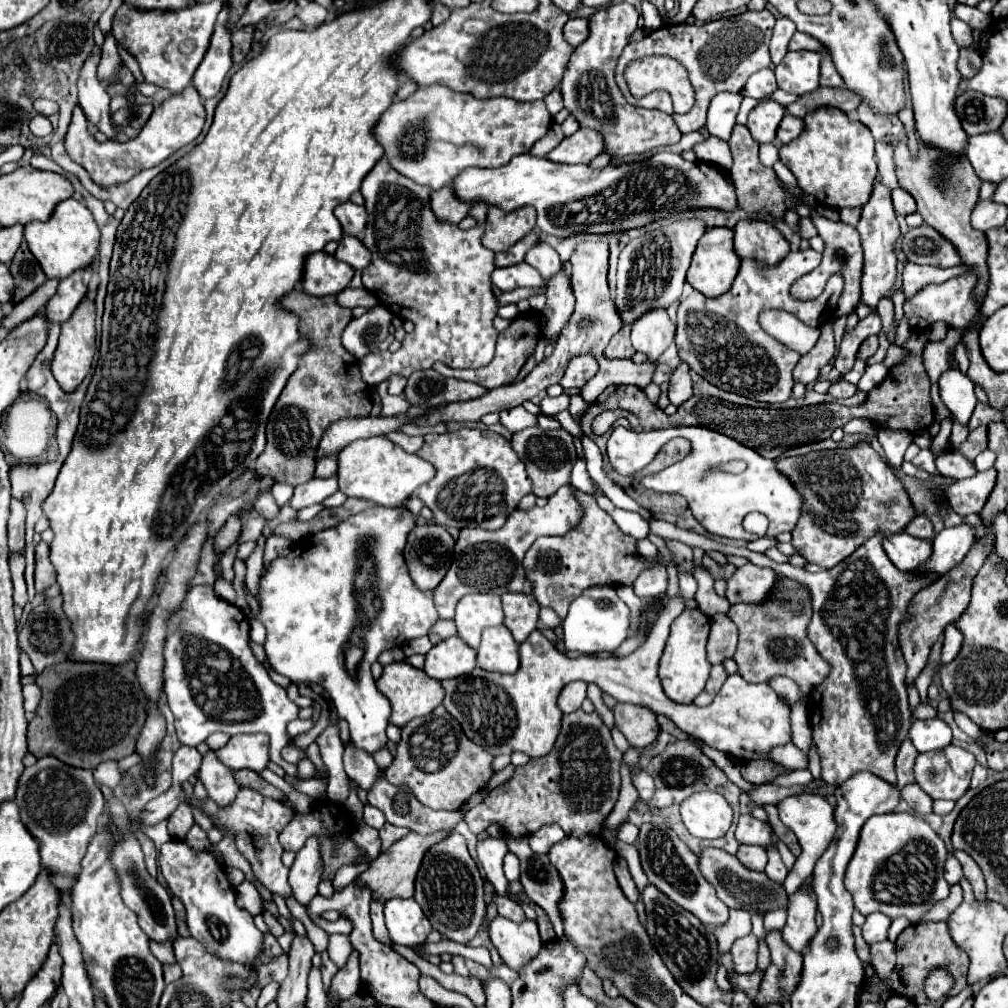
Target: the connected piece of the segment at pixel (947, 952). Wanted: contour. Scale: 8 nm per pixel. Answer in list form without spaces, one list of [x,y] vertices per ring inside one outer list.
[[[939,921],[939,923],[921,923],[921,925],[907,927],[897,937],[895,951],[897,951],[897,957],[901,957],[899,965],[895,965],[895,969],[891,971],[891,975],[887,975],[885,979],[881,979],[879,975],[873,975],[867,981],[867,991],[869,993],[881,995],[883,991],[891,991],[891,993],[907,997],[913,1005],[931,1003],[923,989],[925,975],[928,975],[929,971],[935,967],[947,967],[955,975],[955,987],[951,989],[949,995],[959,995],[961,989],[967,985],[969,957],[965,955],[965,951],[961,951],[953,943],[953,939],[949,939],[949,931],[947,931],[947,923],[945,921]]]

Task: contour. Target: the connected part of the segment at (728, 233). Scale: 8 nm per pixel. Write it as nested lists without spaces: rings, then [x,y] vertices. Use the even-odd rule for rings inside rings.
[[[715,227],[705,231],[703,239],[695,249],[691,267],[687,271],[687,283],[705,297],[719,297],[731,289],[737,271],[739,271],[739,259],[733,251],[733,231],[727,227]]]

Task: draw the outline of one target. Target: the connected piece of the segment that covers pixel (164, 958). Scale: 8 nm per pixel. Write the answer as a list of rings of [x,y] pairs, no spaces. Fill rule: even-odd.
[[[151,941],[149,947],[151,947],[151,953],[153,953],[161,963],[175,963],[173,949],[171,949],[171,941],[163,941],[163,943]]]

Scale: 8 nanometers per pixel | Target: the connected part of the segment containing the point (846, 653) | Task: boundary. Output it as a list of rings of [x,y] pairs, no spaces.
[[[653,518],[649,526],[651,533],[664,540],[678,540],[692,548],[716,550],[744,557],[760,567],[777,569],[781,575],[803,583],[811,591],[813,617],[807,627],[807,637],[817,647],[817,653],[831,665],[831,673],[807,695],[813,741],[821,757],[821,777],[831,785],[841,785],[851,775],[869,771],[897,785],[895,757],[911,723],[905,689],[907,667],[901,659],[901,651],[897,651],[897,623],[901,623],[905,603],[921,589],[921,583],[893,567],[881,547],[883,537],[869,539],[833,569],[809,573],[803,567],[789,563],[779,565],[745,546],[720,544],[706,535],[685,531],[663,520]]]

